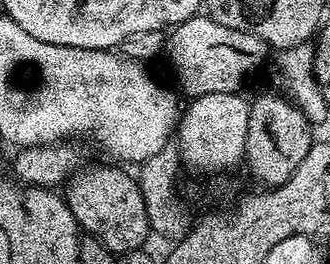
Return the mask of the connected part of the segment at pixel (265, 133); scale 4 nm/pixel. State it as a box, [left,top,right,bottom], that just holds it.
[244,95,312,189]

